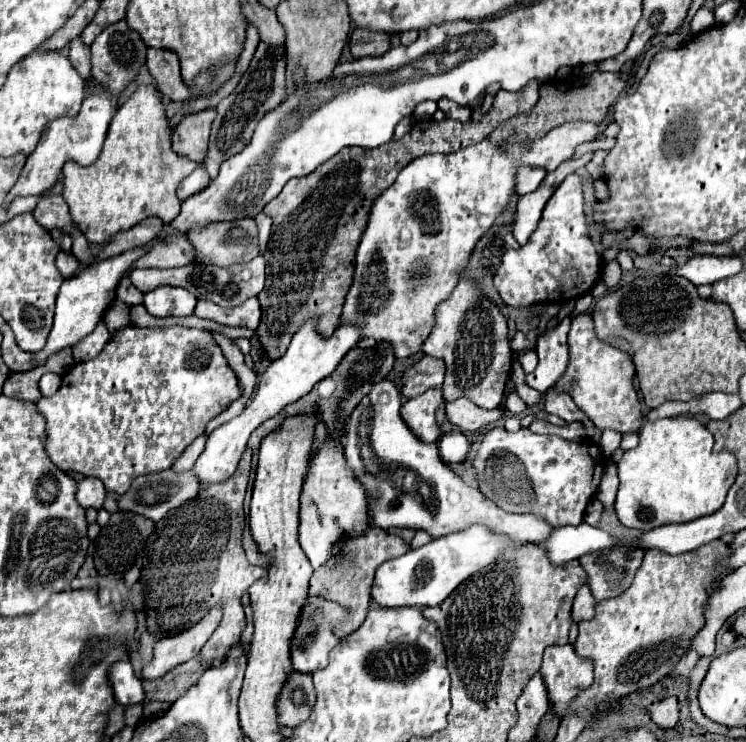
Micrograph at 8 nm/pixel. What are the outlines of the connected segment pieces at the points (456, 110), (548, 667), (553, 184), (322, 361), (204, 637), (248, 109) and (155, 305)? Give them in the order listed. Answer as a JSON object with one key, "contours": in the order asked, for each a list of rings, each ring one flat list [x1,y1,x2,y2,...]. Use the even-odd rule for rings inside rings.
{"contours":[[[446,99,438,101,438,109,440,109,446,117,456,119,456,121,462,121,462,123,470,121,470,117,472,117,472,109,470,109,470,107,454,105,454,101,446,101]],[[552,645,544,651,540,673,546,681,552,709,558,717,568,713,568,703,586,687,592,685,594,663,580,657,574,647]],[[590,153,582,155,580,159,568,159,562,165,558,165,556,171,546,173,544,181,540,183,540,187,528,195,522,195,518,199,518,207,516,207,516,219,514,219,514,227,512,227,512,235,518,243,526,243,528,237,532,235,532,231,536,229,540,217,542,217,542,209,548,201,548,197,556,191,556,187,564,181,566,175,574,173,578,167,584,167,590,161]],[[314,319,304,323,298,329,298,333,294,333,292,343,290,343,288,351,284,353,284,357,274,361,266,369,266,373,260,377,256,395,250,399,246,409,238,417,220,425,218,429,214,429,208,435,206,447,204,447,202,455,196,459,196,463,192,467,192,473,198,477,200,485,206,487,206,485,212,485,212,483,228,481,238,467,238,461,240,461,240,457,242,457,242,453,248,445,248,439,250,439,252,431,256,427,260,427,266,419,280,413,288,403,294,403,300,397,304,397,306,393,310,393,310,389,318,381,322,381,322,377,328,377,336,369,338,361,342,361,342,357,358,343,358,339,360,339,360,331,354,325,340,325,332,337,322,339,314,331]],[[212,609,212,613,206,613,206,617,202,617,202,621,192,625,192,629,178,633,170,639,168,637,160,639,154,645,154,655,152,655,150,663,146,663,142,667,142,677,146,681,160,679,162,675,172,671,174,667,196,657,198,651,202,649,202,645,210,639,214,629,218,627,220,617,222,617,222,611]],[[264,41,258,43,256,53,250,61,248,71,244,73,244,77,240,79,240,83,236,85,236,89,226,95,218,107,216,107,216,119,212,123,212,133,210,133,210,145,208,145,208,155,204,161,206,171,210,173,210,177,214,179,218,175,220,165,240,153,252,139,252,133,256,129,256,125,260,123,260,119,274,107,278,107,284,101,284,61,282,61,282,51,278,47,272,47]],[[162,285,144,295,144,307,150,315,166,317,166,315,192,315,198,299,180,287]]]}

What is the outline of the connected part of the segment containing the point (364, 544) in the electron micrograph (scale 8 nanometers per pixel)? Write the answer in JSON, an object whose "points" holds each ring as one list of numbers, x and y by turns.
{"points":[[370,523,370,529,366,531,364,537,358,537,356,541,348,543,342,553,344,557,352,563,352,565,346,565,346,567,340,567,340,569,318,569,314,571,312,579,310,579,310,595,320,595,320,597,328,597,330,601,336,601,344,607,350,609,350,617,346,623,342,623,336,633,352,633,356,631,366,613,368,613,368,601,370,601,370,589,372,589,372,581,374,581,374,573,376,569,384,563,384,561,390,561,394,557,400,557,408,551,408,543,404,543,402,539,398,537,392,537,388,535,384,529,378,529]]}

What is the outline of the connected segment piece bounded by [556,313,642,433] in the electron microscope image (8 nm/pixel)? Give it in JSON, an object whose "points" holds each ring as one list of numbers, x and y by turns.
{"points":[[582,313,572,319,568,333,570,345,570,369,566,377,556,383,558,391,570,393,574,403,594,421,600,429,616,429,620,433,638,431,642,427,640,401,634,391,634,363,632,357,608,343,602,343,594,337,594,323,588,313]]}

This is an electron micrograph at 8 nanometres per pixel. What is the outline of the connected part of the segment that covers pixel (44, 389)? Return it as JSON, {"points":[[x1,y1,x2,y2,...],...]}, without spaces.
{"points":[[44,373,42,379,40,379,40,383,38,383,40,393,42,393,44,397,52,395,52,393,58,389,58,385,60,385,60,375,56,375,56,373]]}

